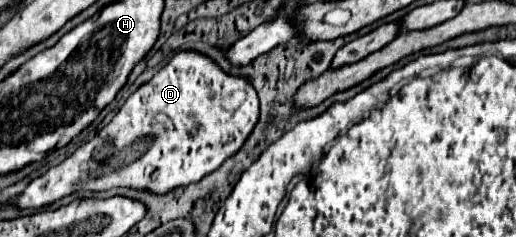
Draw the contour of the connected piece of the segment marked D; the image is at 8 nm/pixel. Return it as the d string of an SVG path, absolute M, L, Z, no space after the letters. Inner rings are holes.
M181 50L127 98L115 118L93 140L79 146L41 178L31 180L19 194L17 204L21 208L41 208L79 188L99 192L129 186L163 194L199 182L243 146L257 120L259 96L251 78L223 72L215 60L197 50ZM235 92L245 92L245 98L233 108L225 106Z

